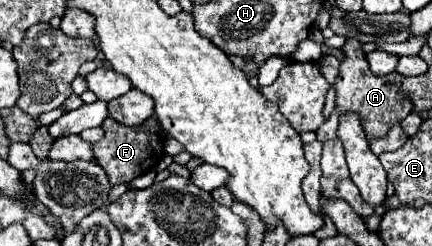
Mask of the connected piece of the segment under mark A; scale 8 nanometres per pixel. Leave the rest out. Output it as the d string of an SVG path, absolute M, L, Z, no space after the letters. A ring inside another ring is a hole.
M348 39L346 41L344 55L346 55L346 59L342 61L340 73L338 73L336 83L334 83L336 109L338 109L340 115L358 113L360 121L362 121L362 129L364 129L368 141L380 139L412 111L410 99L400 93L400 83L404 81L404 77L396 71L390 73L390 75L384 75L384 77L374 77L368 69L366 55L362 53L358 39Z

